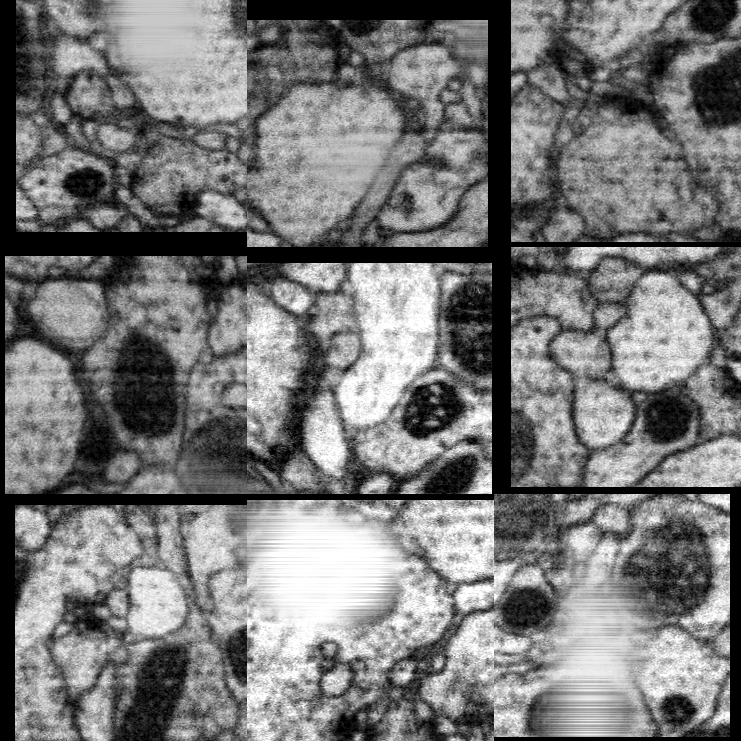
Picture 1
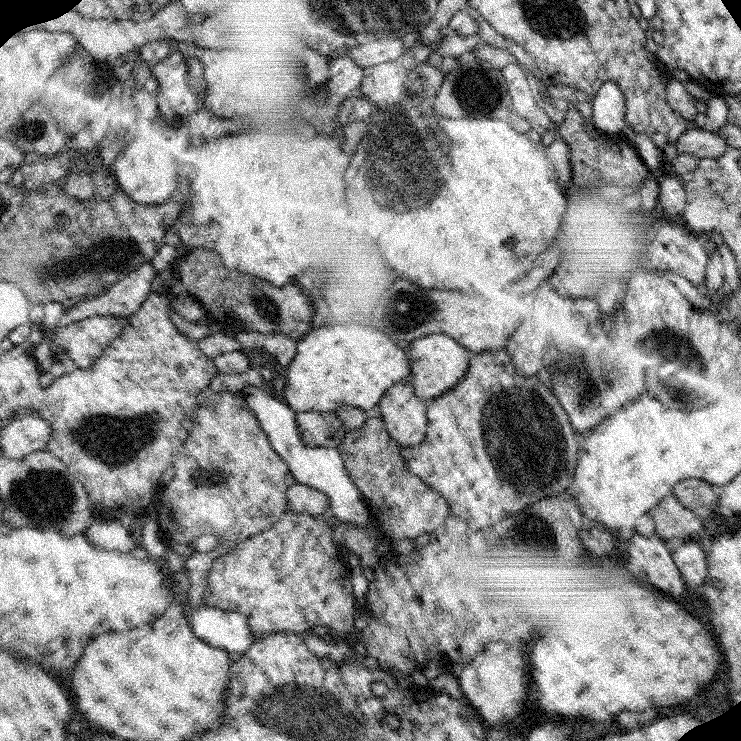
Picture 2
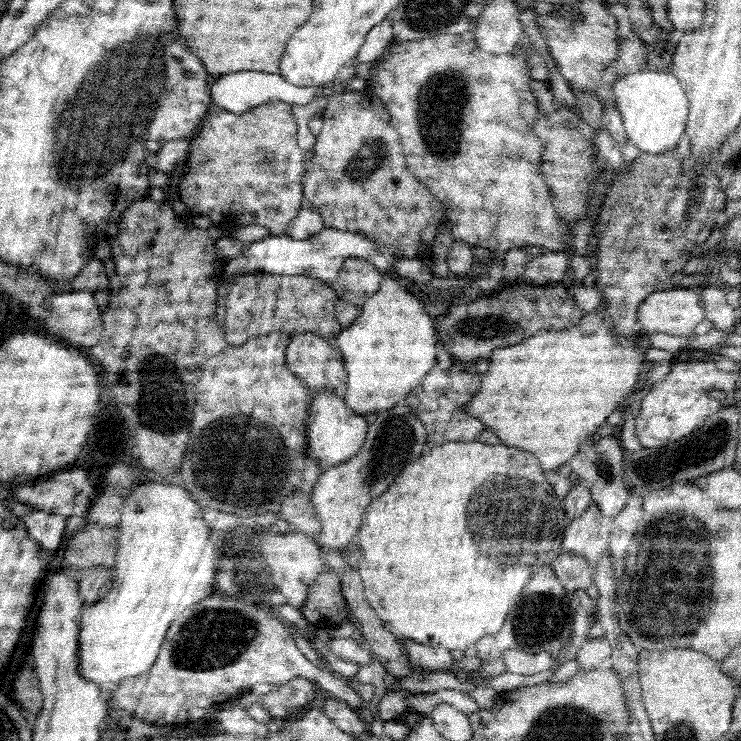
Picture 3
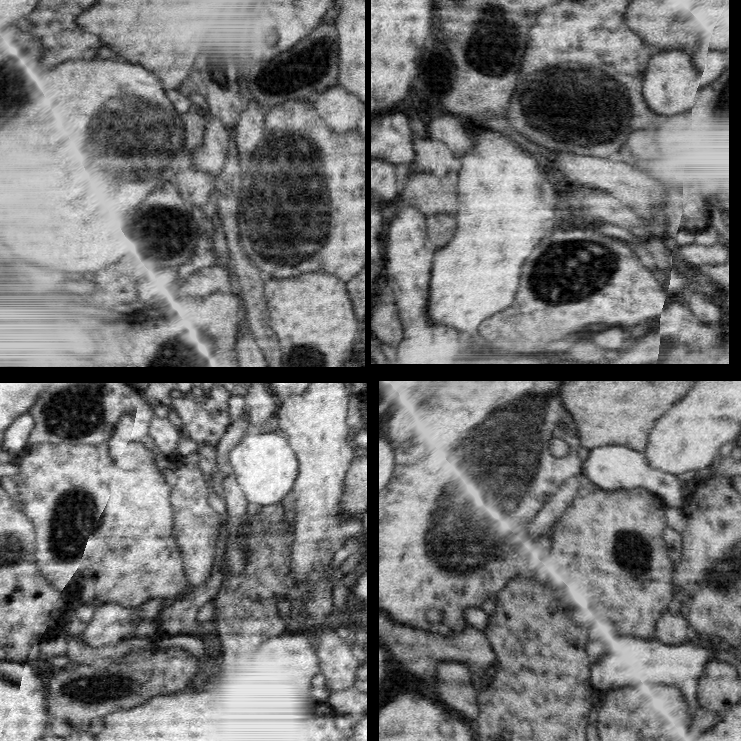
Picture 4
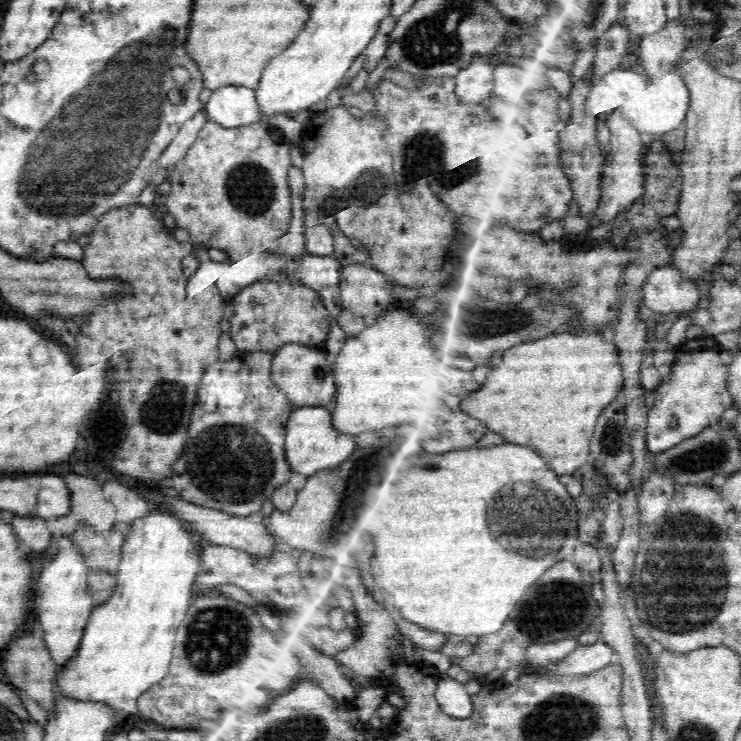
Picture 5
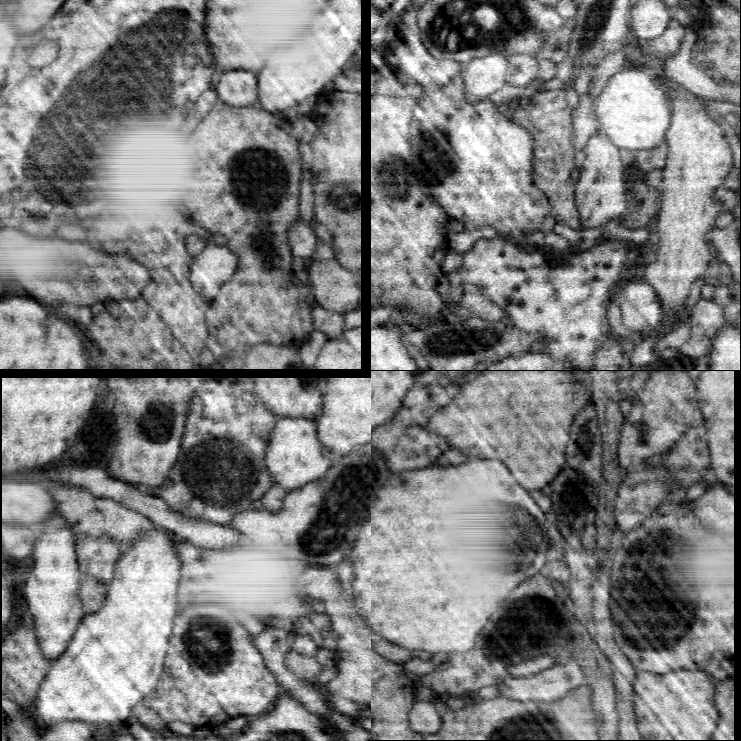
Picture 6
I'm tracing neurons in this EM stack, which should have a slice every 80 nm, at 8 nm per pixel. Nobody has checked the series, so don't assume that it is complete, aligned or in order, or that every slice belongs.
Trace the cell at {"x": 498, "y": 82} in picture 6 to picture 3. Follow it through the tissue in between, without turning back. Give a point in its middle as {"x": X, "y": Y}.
{"x": 499, "y": 28}

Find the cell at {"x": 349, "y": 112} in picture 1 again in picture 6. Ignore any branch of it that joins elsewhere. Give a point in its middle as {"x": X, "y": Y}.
{"x": 520, "y": 410}

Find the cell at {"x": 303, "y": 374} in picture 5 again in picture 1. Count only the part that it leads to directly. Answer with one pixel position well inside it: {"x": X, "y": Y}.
{"x": 585, "y": 354}

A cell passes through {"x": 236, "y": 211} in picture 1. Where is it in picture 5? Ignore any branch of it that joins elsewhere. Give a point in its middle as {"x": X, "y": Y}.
{"x": 454, "y": 698}

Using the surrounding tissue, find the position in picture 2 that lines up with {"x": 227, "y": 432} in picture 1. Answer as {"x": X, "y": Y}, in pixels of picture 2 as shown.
{"x": 503, "y": 458}

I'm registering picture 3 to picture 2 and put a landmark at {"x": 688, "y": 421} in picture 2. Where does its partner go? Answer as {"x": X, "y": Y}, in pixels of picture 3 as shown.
{"x": 160, "y": 620}

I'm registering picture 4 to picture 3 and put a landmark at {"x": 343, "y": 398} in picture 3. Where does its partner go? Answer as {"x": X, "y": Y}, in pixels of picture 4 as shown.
{"x": 699, "y": 51}

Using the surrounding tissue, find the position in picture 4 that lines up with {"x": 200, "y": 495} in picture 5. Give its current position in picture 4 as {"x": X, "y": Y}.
{"x": 541, "y": 137}

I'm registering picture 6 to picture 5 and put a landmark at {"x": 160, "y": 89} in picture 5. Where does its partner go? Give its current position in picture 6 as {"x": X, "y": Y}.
{"x": 168, "y": 72}

